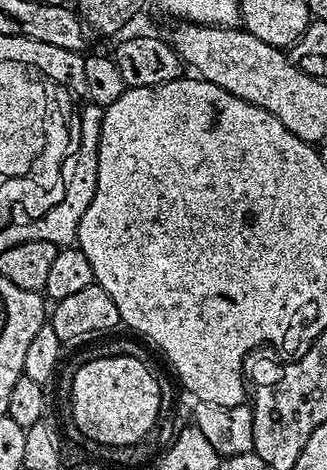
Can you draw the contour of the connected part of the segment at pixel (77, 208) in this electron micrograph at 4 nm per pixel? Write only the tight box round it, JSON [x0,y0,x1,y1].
[28,104,105,248]

